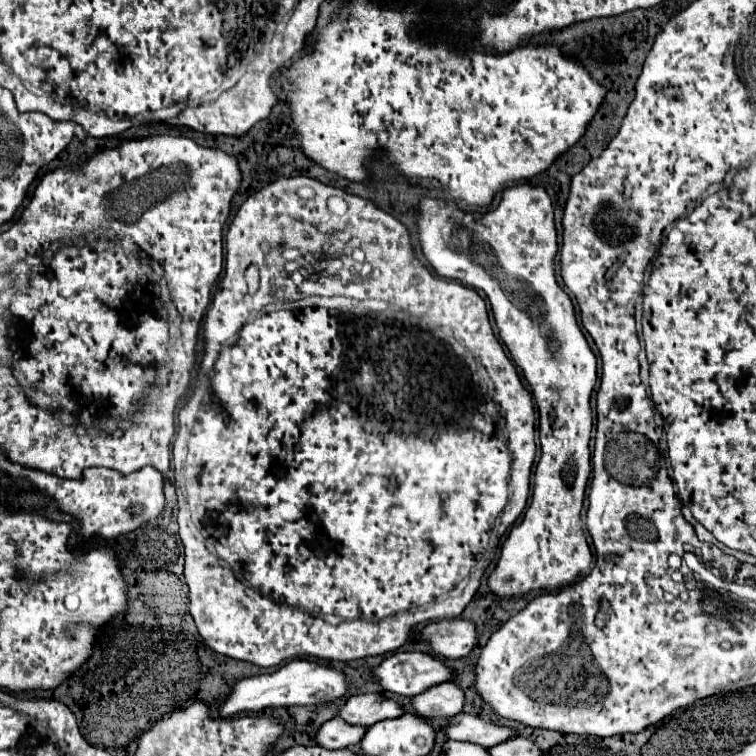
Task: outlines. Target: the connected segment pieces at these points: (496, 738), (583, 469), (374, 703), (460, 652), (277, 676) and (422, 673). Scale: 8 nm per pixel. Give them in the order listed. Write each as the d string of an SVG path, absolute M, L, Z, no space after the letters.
M466 713L450 717L450 723L446 725L448 739L470 741L470 743L476 743L482 747L494 747L494 745L498 745L514 735L518 735L518 733L508 729L508 727L482 721L474 715L466 715Z
M512 185L512 187L506 187L502 191L502 199L498 203L498 207L494 211L488 211L488 213L466 213L462 211L456 203L452 201L442 201L442 199L432 199L432 197L422 197L420 199L420 205L418 205L418 213L416 213L416 227L418 227L418 241L420 241L420 247L422 247L422 253L426 257L426 261L432 265L432 269L440 275L440 277L446 277L446 279L456 279L456 281L462 281L466 283L468 287L472 289L478 289L478 291L484 291L490 305L492 305L492 311L494 311L494 319L496 319L496 325L500 329L500 337L504 341L504 345L508 347L514 364L524 371L524 377L530 385L530 391L532 391L532 397L538 405L538 413L540 413L540 425L538 425L538 431L540 431L540 445L542 445L542 457L540 457L540 463L536 465L536 471L534 471L534 493L532 493L532 501L530 501L530 507L526 509L526 515L522 519L522 523L518 527L512 527L510 533L508 533L508 539L502 547L502 555L498 559L498 565L496 569L488 575L488 589L494 593L496 599L518 599L518 597L524 597L526 593L530 591L544 591L544 589L562 589L574 581L578 581L592 565L592 551L586 543L586 535L582 531L582 501L584 501L586 494L586 483L592 473L591 465L591 451L590 451L590 431L592 431L592 411L590 411L590 397L592 397L592 391L594 391L594 385L596 385L596 355L592 353L578 321L576 321L576 313L574 313L574 305L572 305L572 299L564 293L564 289L558 285L556 281L556 267L554 267L554 259L558 255L558 235L556 235L556 225L554 225L554 209L552 209L552 201L548 197L548 193L542 189L542 187L532 187L532 185Z
M366 693L366 695L348 697L336 715L350 725L370 727L382 719L400 717L402 713L404 711L396 701L392 701L380 693Z
M444 619L444 621L428 623L422 629L422 643L430 647L432 655L444 659L466 657L476 645L474 623L464 619L454 619L454 621Z
M294 659L280 667L274 673L266 675L254 675L254 677L244 677L232 683L228 697L220 703L218 713L220 717L234 717L240 713L256 713L264 711L268 707L290 707L290 705L316 705L316 703L326 703L336 697L342 697L348 689L346 677L336 671L322 667L314 661L306 659Z
M402 651L386 657L372 669L374 679L384 691L396 695L418 695L426 687L452 679L452 671L436 657L418 651Z

